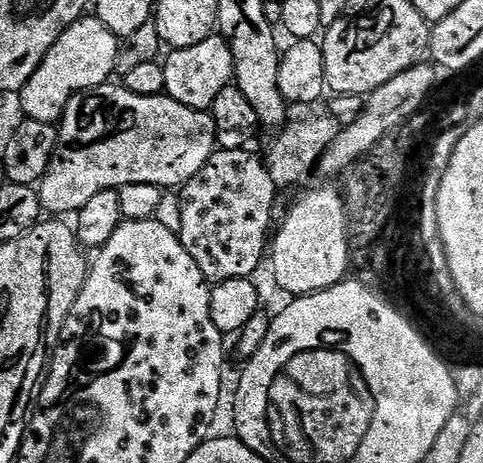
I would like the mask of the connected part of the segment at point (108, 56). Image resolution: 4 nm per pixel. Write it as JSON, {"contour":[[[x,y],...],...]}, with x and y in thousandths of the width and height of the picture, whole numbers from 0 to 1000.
{"contour":[[[176,37],[145,54],[112,89],[104,114],[79,140],[79,149],[54,175],[39,197],[41,231],[56,255],[89,266],[122,268],[133,255],[141,220],[161,201],[207,188],[234,168],[240,149],[240,125],[248,112],[251,86],[240,82],[211,45],[197,37]]]}

